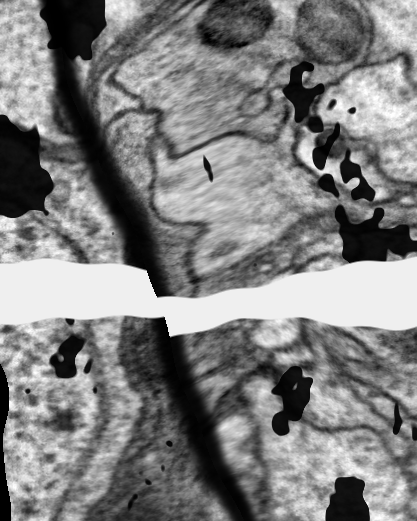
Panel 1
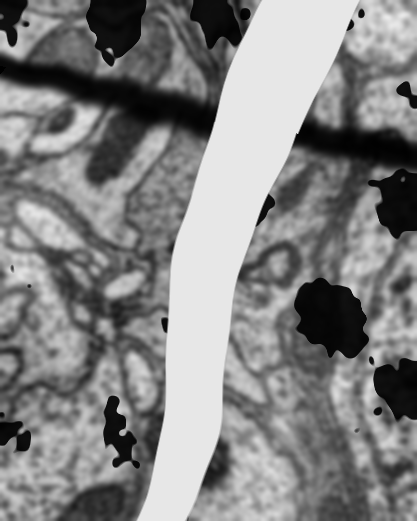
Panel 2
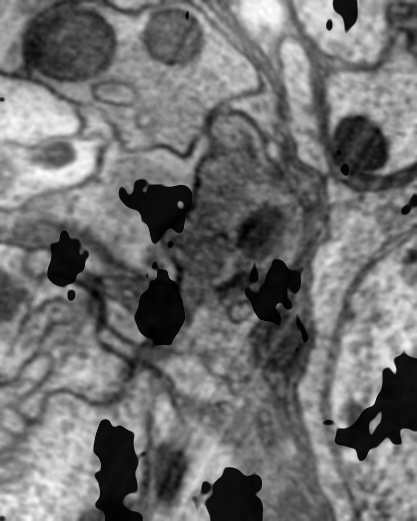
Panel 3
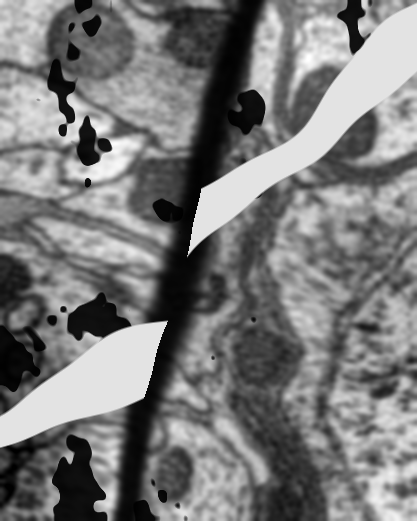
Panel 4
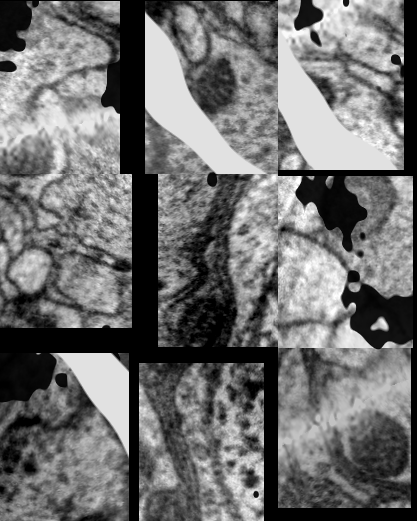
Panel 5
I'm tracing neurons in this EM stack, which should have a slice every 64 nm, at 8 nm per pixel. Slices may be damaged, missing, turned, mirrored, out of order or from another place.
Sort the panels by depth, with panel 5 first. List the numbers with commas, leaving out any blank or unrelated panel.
5, 4, 2, 3, 1

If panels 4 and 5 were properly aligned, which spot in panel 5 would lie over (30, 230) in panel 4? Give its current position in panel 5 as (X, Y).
(327, 41)

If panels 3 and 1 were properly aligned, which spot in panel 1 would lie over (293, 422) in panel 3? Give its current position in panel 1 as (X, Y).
(147, 434)

